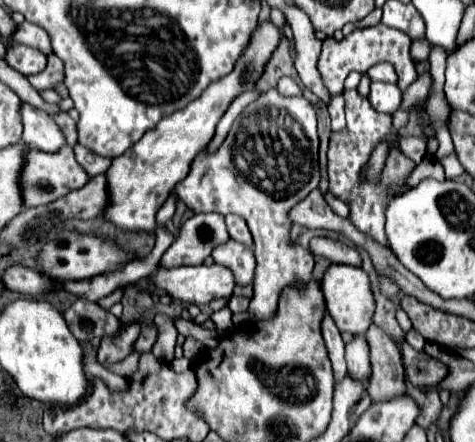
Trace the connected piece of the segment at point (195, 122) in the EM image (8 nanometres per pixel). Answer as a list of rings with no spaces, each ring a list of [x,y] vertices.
[[[261,21],[251,33],[247,49],[241,53],[235,63],[235,69],[229,75],[221,77],[219,81],[213,81],[193,103],[189,103],[189,107],[183,107],[181,111],[175,111],[173,115],[161,119],[161,123],[153,131],[147,131],[141,141],[137,141],[129,151],[125,151],[125,155],[113,159],[113,165],[107,171],[109,207],[105,209],[105,217],[111,223],[127,231],[155,229],[157,211],[161,209],[169,193],[175,189],[175,185],[185,179],[193,159],[213,139],[215,127],[231,105],[231,101],[241,93],[255,89],[281,37],[283,31],[275,23]]]

